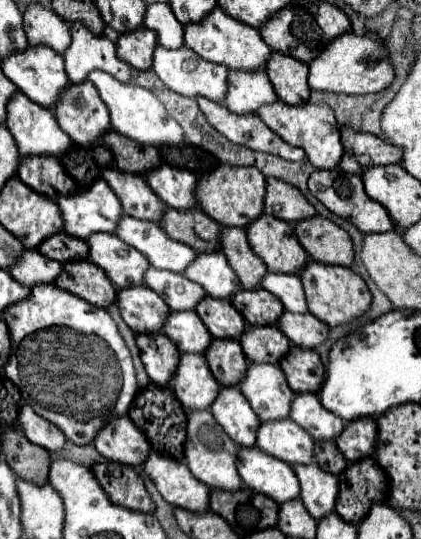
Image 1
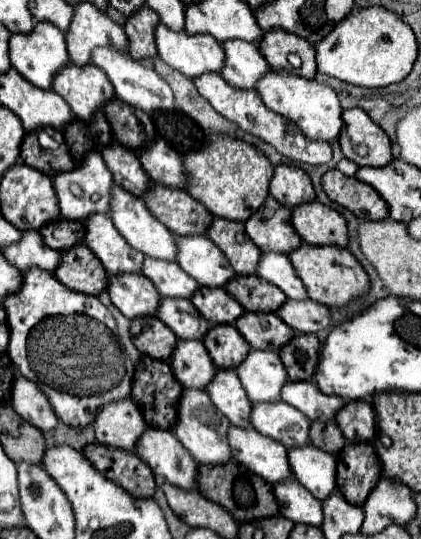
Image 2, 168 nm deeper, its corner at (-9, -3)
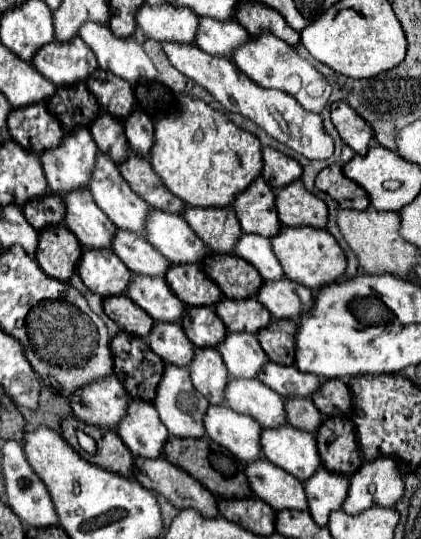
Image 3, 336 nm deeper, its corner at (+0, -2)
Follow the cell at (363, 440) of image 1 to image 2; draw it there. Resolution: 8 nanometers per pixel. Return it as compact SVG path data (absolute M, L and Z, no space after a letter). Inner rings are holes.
M355 402L355 406L345 406L335 418L347 442L371 442L375 438L375 412L371 402Z

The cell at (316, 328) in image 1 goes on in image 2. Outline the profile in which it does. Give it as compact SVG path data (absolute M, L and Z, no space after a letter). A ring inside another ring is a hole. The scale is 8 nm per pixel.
M287 300L279 308L279 318L289 324L299 334L317 334L319 330L331 326L331 312L327 306L319 306L317 302L291 302Z

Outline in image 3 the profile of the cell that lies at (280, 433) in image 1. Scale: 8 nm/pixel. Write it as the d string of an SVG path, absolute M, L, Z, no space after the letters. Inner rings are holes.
M230 379L224 403L238 413L254 417L262 427L280 427L286 423L282 397L260 379Z

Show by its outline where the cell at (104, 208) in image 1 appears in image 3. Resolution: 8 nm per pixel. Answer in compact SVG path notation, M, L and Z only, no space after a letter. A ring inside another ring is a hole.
M72 129L64 135L58 147L42 151L40 161L46 173L46 181L52 193L68 193L72 189L86 187L98 147L88 129Z

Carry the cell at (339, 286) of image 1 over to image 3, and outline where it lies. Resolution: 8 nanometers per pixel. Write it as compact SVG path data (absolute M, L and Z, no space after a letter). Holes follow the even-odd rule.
M282 225L280 231L274 237L270 237L270 243L272 243L274 255L278 257L284 269L284 275L310 289L318 289L320 285L332 283L346 271L346 257L340 245L336 243L336 239L326 229L314 229L306 225L302 227Z

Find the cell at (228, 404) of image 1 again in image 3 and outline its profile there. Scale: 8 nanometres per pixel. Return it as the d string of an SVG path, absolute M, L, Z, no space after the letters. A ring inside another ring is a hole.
M194 349L194 357L188 365L194 387L210 401L224 401L224 387L228 381L228 369L218 349Z

